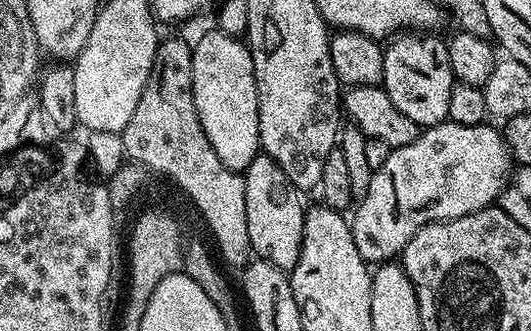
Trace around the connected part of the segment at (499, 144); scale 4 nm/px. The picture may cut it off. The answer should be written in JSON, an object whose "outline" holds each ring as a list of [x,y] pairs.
{"outline":[[[451,122],[435,124],[433,128],[423,129],[420,136],[414,138],[414,142],[410,142],[401,148],[391,149],[389,157],[386,158],[386,162],[382,163],[380,169],[373,171],[372,177],[370,178],[370,190],[366,190],[366,194],[359,197],[358,203],[351,213],[353,216],[350,216],[354,246],[358,248],[358,254],[365,262],[372,266],[379,266],[385,262],[395,261],[403,253],[404,248],[410,242],[410,238],[414,238],[414,234],[418,234],[418,230],[422,230],[422,226],[439,224],[441,220],[462,218],[466,214],[495,205],[499,201],[501,194],[504,192],[504,187],[513,175],[514,161],[511,152],[508,151],[508,144],[504,140],[503,131],[499,127],[491,128],[490,125],[491,123],[488,122],[479,124],[478,126],[458,126]]]}

